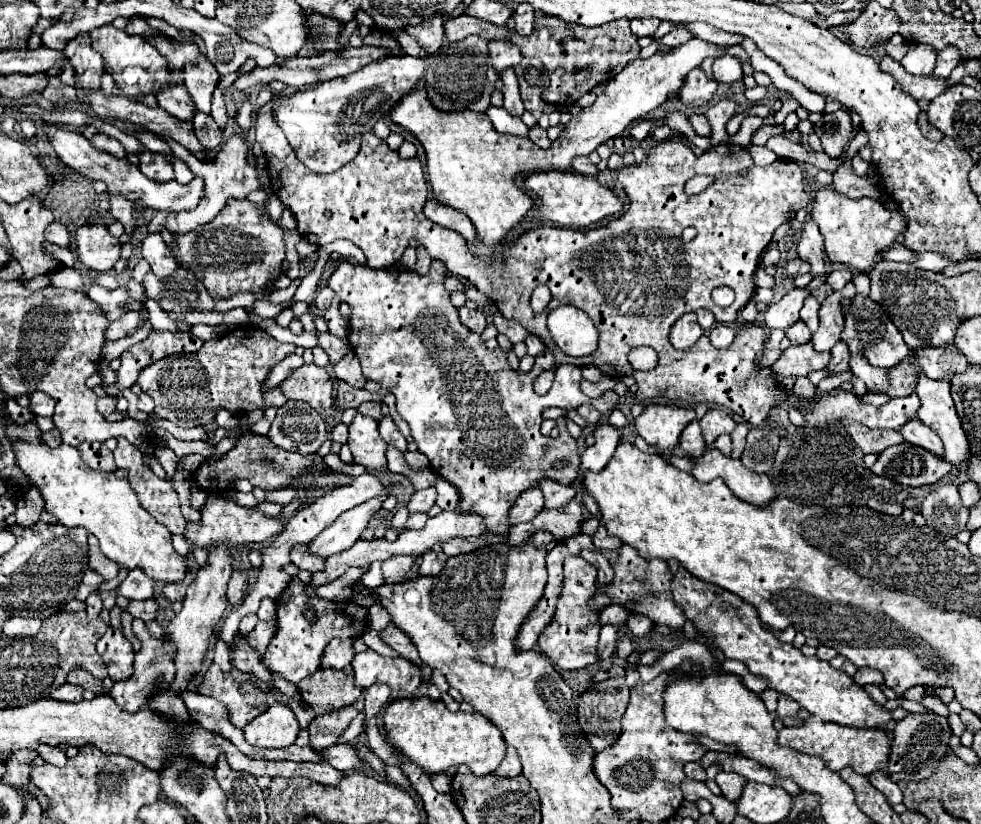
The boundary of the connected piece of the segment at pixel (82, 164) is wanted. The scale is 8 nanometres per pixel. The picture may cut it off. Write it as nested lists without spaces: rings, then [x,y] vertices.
[[[45,124],[45,134],[49,136],[57,156],[71,166],[73,170],[81,172],[83,176],[91,178],[91,180],[101,180],[109,186],[109,194],[115,196],[123,196],[127,200],[131,200],[133,204],[141,204],[145,208],[153,208],[155,210],[169,210],[169,212],[181,212],[181,210],[193,210],[201,196],[203,196],[203,180],[201,178],[193,178],[189,184],[181,186],[177,180],[169,180],[169,182],[155,182],[149,180],[145,174],[139,172],[139,168],[135,164],[129,164],[127,158],[115,158],[107,152],[101,152],[97,148],[91,146],[91,142],[81,136],[75,130],[67,130],[61,126],[53,126],[53,124]]]

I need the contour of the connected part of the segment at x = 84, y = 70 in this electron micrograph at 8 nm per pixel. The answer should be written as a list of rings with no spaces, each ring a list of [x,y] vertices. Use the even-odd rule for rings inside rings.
[[[69,40],[63,52],[77,72],[77,88],[99,88],[103,58],[93,50],[91,40]]]

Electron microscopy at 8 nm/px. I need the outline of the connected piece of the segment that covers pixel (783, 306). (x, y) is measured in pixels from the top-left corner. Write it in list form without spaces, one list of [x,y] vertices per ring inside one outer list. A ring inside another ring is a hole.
[[[826,274],[821,278],[814,278],[809,283],[809,286],[805,286],[805,288],[793,288],[793,290],[789,290],[777,304],[771,304],[771,306],[765,310],[765,314],[763,314],[765,326],[785,330],[785,328],[789,328],[791,324],[795,324],[797,318],[799,318],[799,310],[801,310],[801,306],[803,306],[803,300],[825,284],[827,277],[828,275]]]

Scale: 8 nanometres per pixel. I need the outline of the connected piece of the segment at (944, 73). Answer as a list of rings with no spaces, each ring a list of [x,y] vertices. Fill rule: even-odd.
[[[949,46],[949,48],[945,48],[945,50],[941,50],[941,52],[937,54],[937,64],[935,64],[933,74],[941,76],[941,78],[949,78],[949,74],[953,72],[953,68],[955,68],[959,62],[961,62],[959,50],[953,48],[953,46]]]

